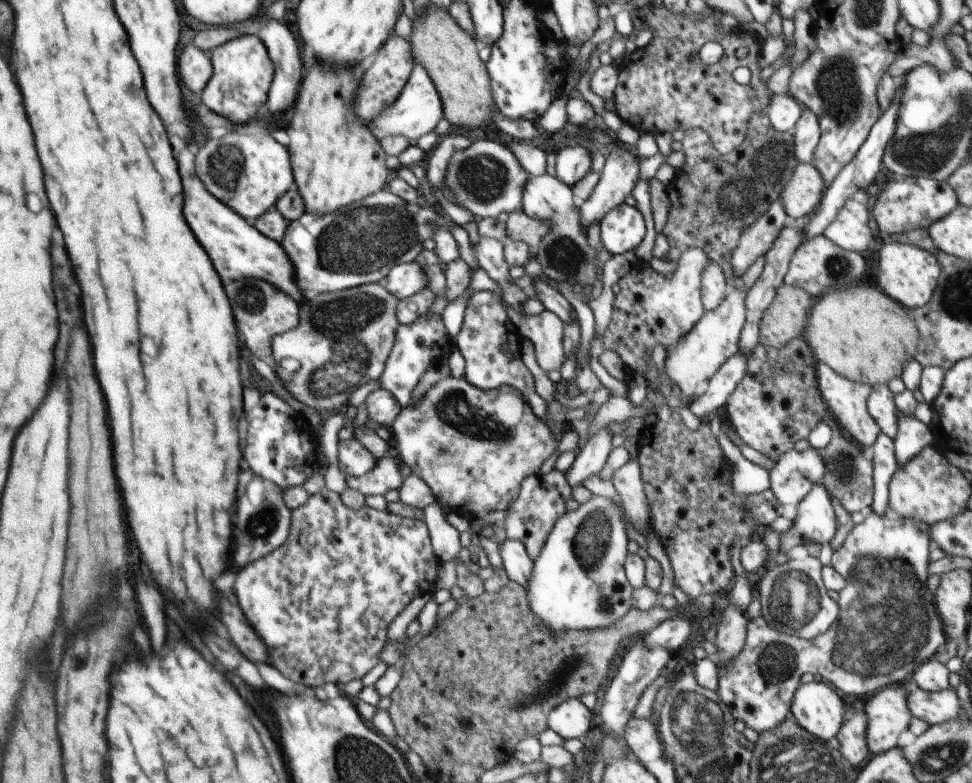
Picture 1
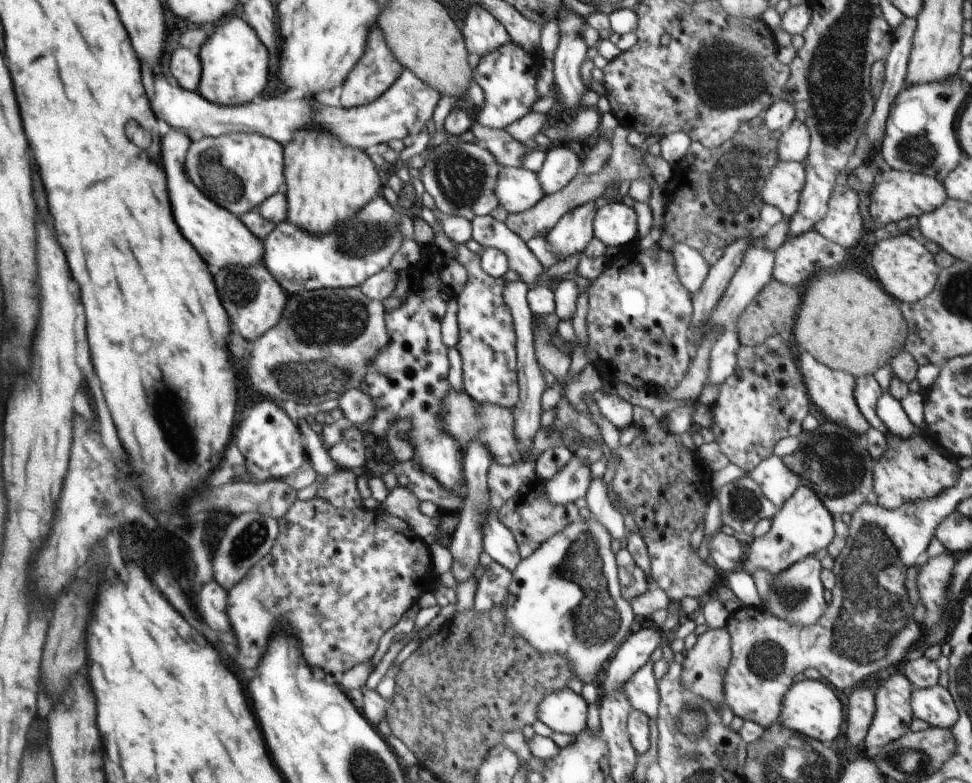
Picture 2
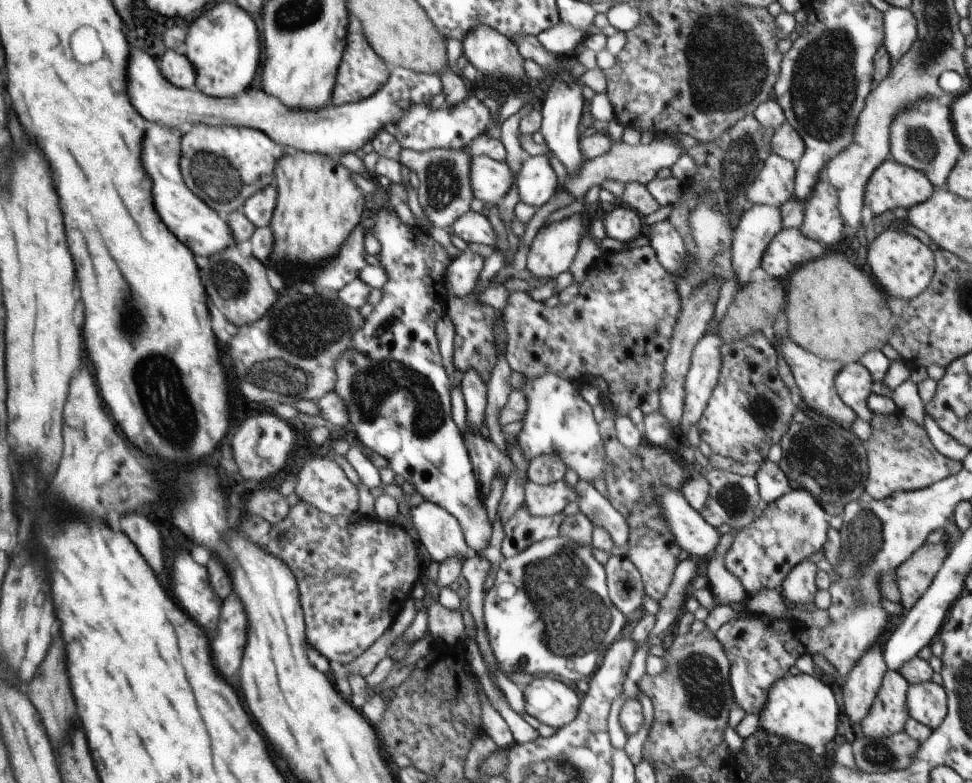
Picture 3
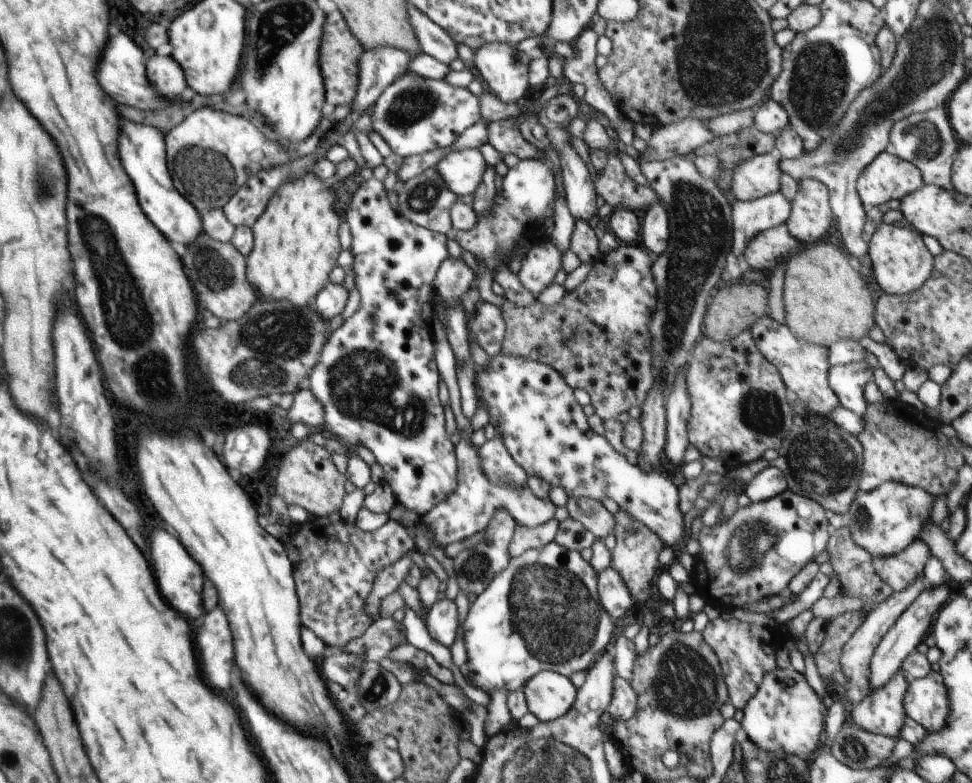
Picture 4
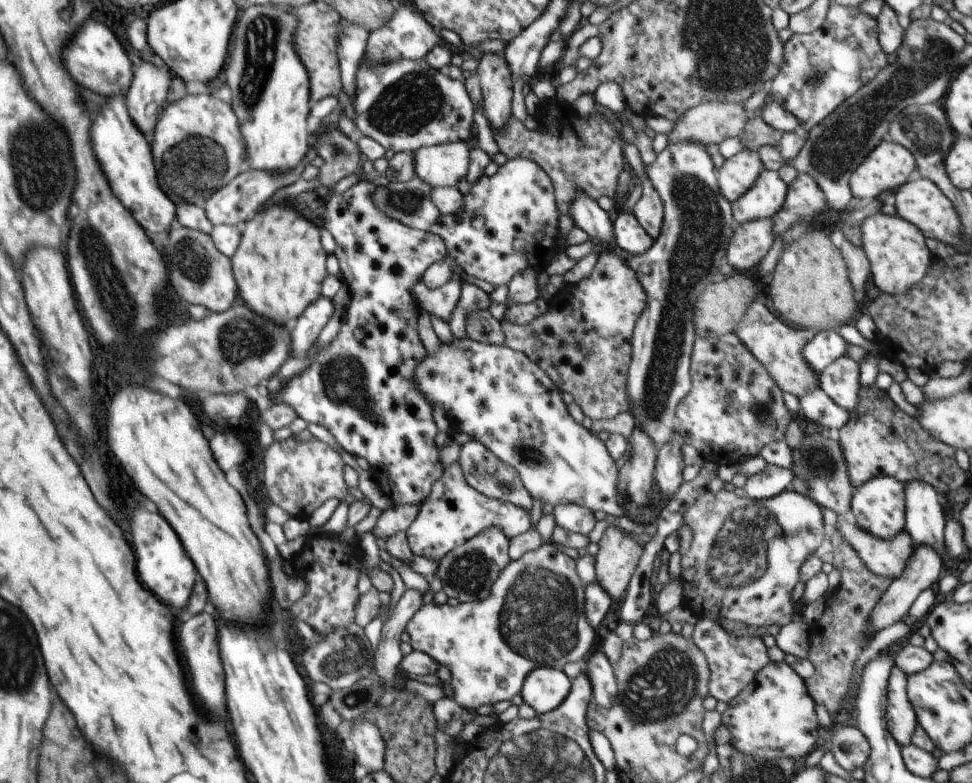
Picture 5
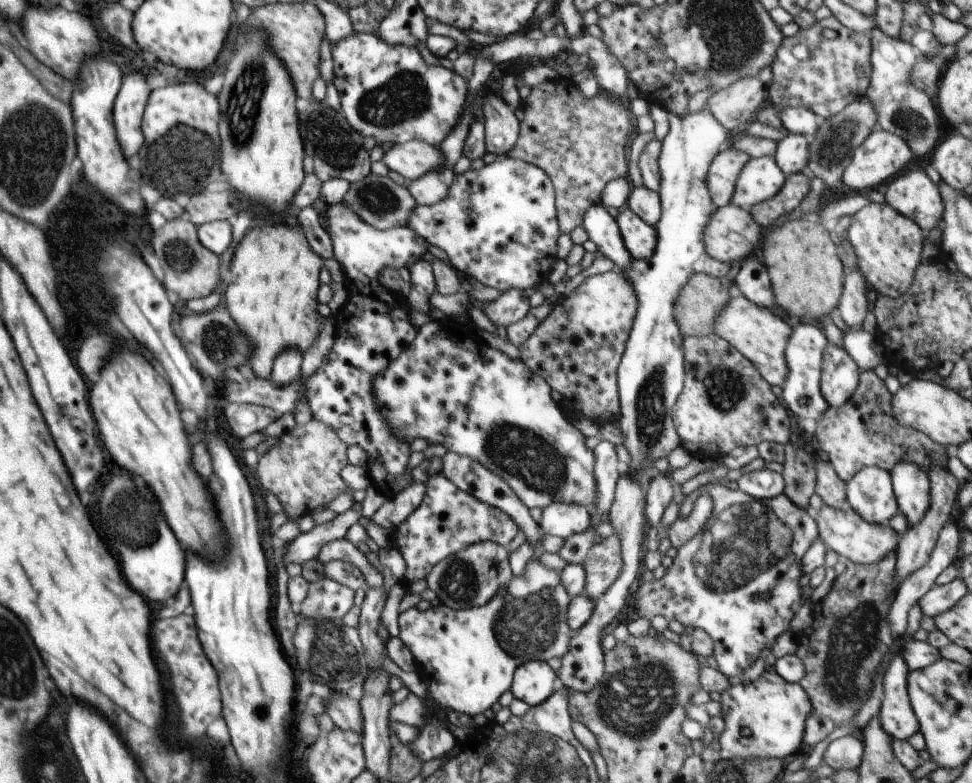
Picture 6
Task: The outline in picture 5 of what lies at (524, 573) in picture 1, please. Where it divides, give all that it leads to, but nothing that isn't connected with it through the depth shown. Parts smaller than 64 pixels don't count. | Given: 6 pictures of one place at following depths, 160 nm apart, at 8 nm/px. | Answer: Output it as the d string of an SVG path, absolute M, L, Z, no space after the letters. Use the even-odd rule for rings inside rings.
M363 178L358 183L354 184L346 191L335 194L326 199L326 213L324 214L324 228L330 231L337 242L337 247L335 248L334 254L338 257L340 263L340 278L342 282L345 283L351 293L351 301L347 306L343 324L340 326L336 338L326 345L323 349L320 349L317 355L313 358L312 363L309 367L304 369L300 374L292 377L292 381L278 393L271 393L271 402L273 397L276 398L276 404L286 403L289 407L292 407L300 418L303 418L308 423L320 424L324 426L328 432L331 432L332 436L341 444L341 446L348 452L355 454L357 457L366 458L370 464L372 464L372 469L382 470L386 472L386 478L390 480L390 488L394 492L383 492L384 495L392 498L394 505L416 505L420 506L431 493L432 485L434 481L437 481L439 477L442 476L444 472L441 467L441 462L439 461L440 449L434 445L434 437L438 433L436 429L436 423L432 418L432 407L428 404L426 397L416 390L414 386L415 382L412 382L414 378L415 368L420 364L423 357L427 355L427 350L422 344L419 337L417 320L421 310L415 304L412 299L412 288L422 281L426 270L429 266L432 266L435 262L444 261L448 258L447 246L444 240L438 235L430 231L423 231L420 229L410 228L405 224L399 223L397 220L386 216L385 212L382 212L375 204L372 198L373 192L376 186L372 181L367 178Z

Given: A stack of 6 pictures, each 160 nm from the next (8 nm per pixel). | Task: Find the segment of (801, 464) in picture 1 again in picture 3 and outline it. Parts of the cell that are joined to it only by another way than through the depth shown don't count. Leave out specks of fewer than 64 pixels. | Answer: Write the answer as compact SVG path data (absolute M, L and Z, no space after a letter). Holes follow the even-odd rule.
M766 459L760 464L759 470L755 474L759 495L767 504L778 500L783 494L792 490L789 480L784 471L770 459Z

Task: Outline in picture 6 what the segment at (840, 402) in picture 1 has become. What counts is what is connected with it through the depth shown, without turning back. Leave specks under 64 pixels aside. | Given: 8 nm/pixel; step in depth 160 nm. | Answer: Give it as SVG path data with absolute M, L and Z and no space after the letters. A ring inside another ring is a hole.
M734 293L719 312L714 330L714 333L750 360L766 382L771 386L783 386L788 372L785 350L791 335L791 326L782 318L775 316L769 308L748 300L742 294Z

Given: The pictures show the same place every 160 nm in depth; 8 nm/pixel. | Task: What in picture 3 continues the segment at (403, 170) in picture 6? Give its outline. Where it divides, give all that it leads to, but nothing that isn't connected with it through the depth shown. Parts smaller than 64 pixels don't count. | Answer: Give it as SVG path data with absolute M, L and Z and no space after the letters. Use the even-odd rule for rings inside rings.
M486 155L471 156L470 176L475 198L496 206L502 203L517 179L506 161L499 162Z

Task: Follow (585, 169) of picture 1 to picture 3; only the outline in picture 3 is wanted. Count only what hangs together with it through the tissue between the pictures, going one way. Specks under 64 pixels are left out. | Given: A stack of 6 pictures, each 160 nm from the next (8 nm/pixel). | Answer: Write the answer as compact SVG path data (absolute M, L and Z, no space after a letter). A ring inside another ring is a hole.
M550 155L531 156L517 174L516 188L521 201L542 208L559 188L558 178L550 165Z

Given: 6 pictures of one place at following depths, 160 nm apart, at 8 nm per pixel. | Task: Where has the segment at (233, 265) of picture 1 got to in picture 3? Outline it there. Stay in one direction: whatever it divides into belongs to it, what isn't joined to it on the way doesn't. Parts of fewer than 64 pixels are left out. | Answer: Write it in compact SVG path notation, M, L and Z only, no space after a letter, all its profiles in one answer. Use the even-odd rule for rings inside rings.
M160 124L150 126L144 136L144 148L142 148L142 164L150 178L154 180L154 204L164 220L164 224L174 232L182 244L186 244L196 256L214 256L217 252L225 251L230 245L236 246L232 231L228 223L201 198L190 192L182 180L180 174L180 146L183 135L179 130L166 128Z

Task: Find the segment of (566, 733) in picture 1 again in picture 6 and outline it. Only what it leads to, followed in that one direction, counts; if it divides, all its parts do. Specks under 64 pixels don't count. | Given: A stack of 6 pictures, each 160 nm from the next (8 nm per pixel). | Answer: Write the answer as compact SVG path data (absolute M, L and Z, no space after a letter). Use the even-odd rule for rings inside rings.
M528 661L516 669L511 686L515 698L524 700L530 707L543 703L554 691L558 674L546 661Z

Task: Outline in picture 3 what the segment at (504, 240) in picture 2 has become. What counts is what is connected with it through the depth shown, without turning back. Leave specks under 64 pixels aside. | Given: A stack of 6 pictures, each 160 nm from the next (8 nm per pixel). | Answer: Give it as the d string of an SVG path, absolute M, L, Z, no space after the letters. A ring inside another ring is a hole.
M470 210L456 220L452 228L453 232L466 243L478 242L493 248L497 246L497 232L488 217L482 213Z

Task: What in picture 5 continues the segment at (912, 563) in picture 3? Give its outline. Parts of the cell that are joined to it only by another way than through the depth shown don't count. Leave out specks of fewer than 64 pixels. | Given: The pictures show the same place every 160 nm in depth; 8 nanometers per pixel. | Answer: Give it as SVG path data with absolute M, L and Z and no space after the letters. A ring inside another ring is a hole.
M837 521L836 530L851 544L851 547L873 573L892 580L902 576L905 566L909 563L916 548L914 539L905 530L900 531L893 539L888 540L872 536L857 525L848 522Z

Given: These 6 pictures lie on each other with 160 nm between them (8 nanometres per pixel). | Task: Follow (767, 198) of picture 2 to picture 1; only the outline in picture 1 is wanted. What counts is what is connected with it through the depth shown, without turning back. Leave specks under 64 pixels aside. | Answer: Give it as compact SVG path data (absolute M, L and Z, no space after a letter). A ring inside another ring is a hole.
M800 163L783 186L783 200L788 216L799 219L810 215L825 194L825 180L812 163Z

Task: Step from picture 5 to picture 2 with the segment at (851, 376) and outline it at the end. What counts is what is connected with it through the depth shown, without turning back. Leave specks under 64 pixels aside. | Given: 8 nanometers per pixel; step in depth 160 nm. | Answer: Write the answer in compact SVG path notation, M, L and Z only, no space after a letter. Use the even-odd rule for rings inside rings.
M874 375L856 377L854 398L859 411L864 415L864 418L866 418L872 428L888 435L889 430L884 422L880 420L877 413L877 404L882 395L882 388Z

